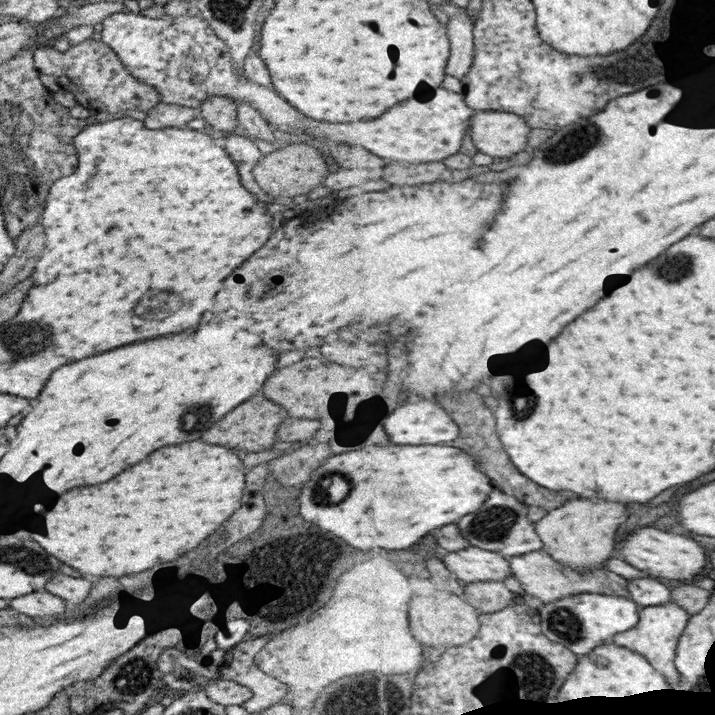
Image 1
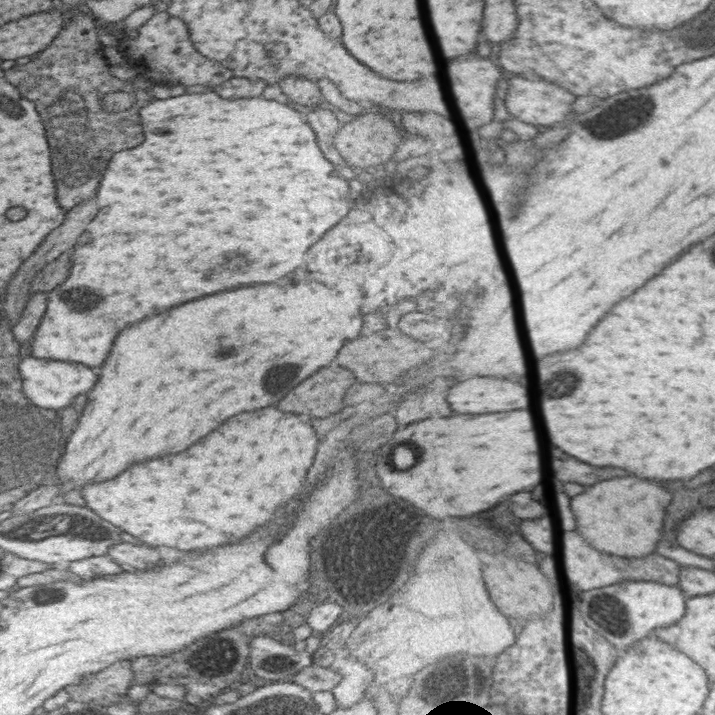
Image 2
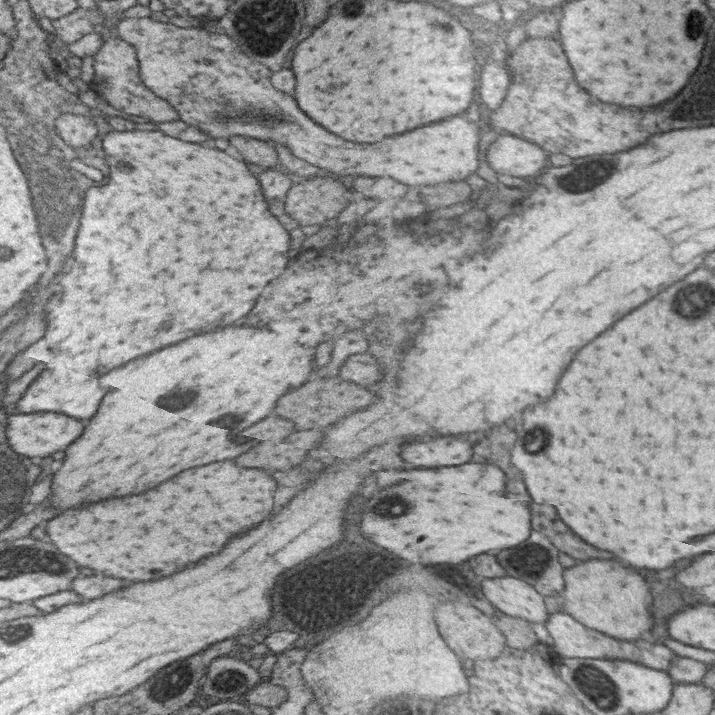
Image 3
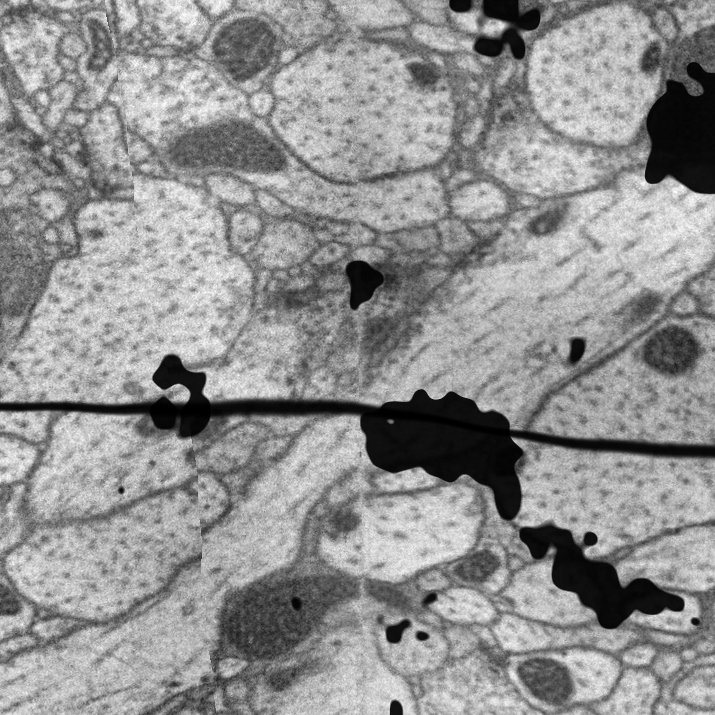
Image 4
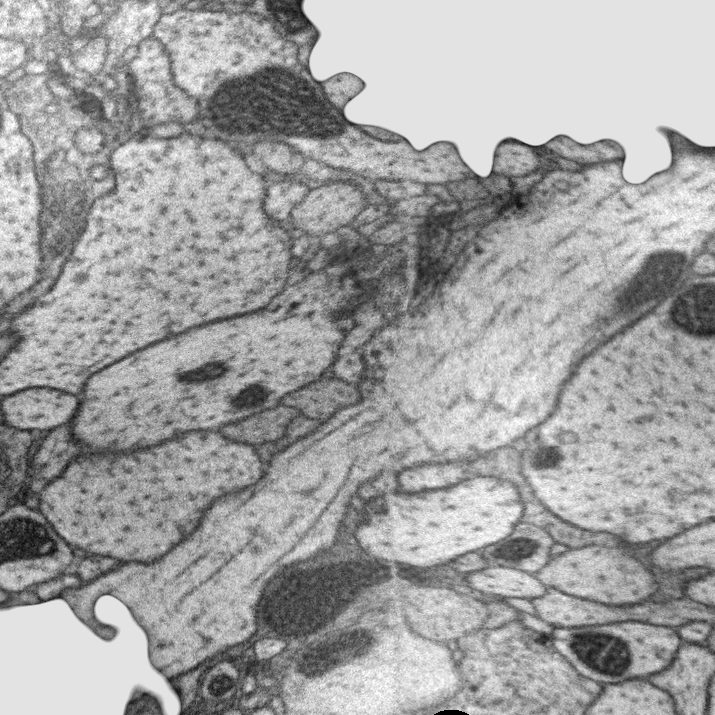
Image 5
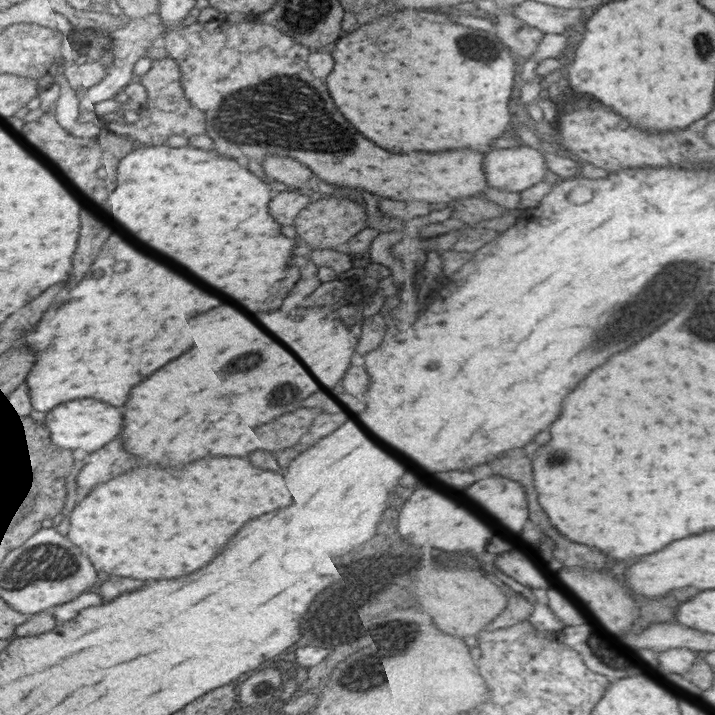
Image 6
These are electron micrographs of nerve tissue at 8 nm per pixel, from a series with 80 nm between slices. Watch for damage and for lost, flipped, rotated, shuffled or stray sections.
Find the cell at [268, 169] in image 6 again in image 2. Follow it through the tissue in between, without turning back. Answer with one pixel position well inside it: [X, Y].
[305, 92]

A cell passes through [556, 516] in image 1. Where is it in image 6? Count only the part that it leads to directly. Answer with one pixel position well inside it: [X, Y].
[595, 601]

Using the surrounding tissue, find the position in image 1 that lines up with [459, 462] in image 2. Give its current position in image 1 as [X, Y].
[395, 497]

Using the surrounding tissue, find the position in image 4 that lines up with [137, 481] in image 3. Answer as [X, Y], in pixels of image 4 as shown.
[93, 512]

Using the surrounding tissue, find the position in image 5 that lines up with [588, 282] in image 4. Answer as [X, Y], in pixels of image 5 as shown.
[619, 240]

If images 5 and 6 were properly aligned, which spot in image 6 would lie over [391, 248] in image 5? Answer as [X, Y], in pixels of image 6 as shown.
[390, 267]

